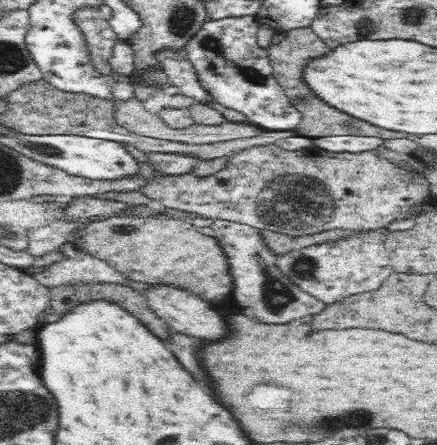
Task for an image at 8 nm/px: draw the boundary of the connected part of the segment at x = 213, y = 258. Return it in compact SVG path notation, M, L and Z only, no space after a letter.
M144 218L142 224L134 228L130 232L116 230L114 226L110 226L110 220L106 219L102 224L90 223L90 229L85 227L72 232L67 237L67 243L136 282L172 283L209 302L224 298L233 291L229 264L221 245L214 238L200 234L192 221Z

